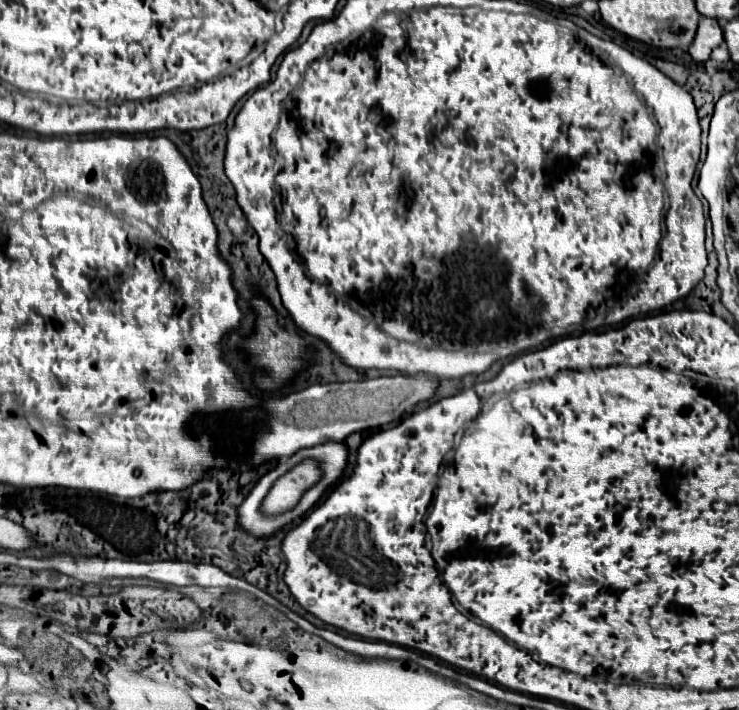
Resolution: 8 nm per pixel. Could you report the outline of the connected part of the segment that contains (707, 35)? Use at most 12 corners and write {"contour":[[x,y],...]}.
{"contour":[[703,17],[689,55],[707,61],[723,43],[723,31],[715,19]]}

